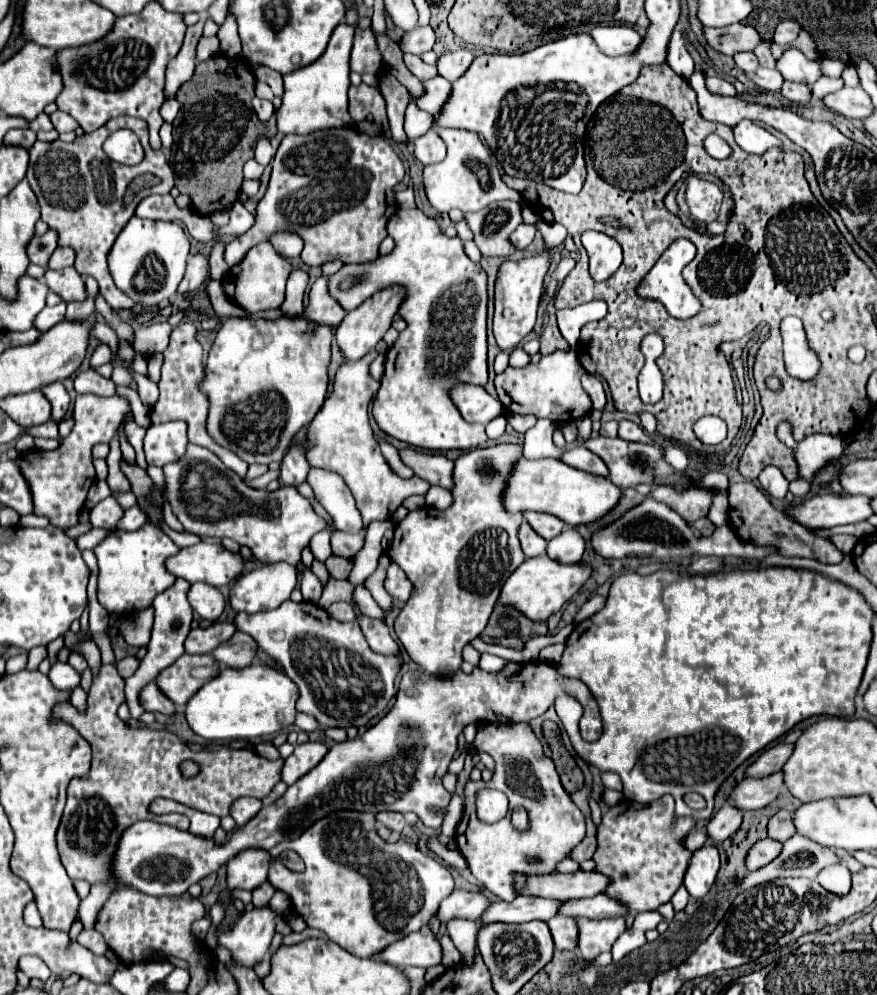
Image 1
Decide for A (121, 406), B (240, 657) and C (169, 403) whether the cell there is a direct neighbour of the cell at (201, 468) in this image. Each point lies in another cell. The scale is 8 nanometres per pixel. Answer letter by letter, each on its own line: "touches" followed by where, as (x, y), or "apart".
A: apart
B: apart
C: touches (217, 457)

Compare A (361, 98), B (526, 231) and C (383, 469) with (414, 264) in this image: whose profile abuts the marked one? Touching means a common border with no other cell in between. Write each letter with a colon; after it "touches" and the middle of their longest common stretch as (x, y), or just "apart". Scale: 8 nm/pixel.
A: apart
B: apart
C: touches (377, 390)

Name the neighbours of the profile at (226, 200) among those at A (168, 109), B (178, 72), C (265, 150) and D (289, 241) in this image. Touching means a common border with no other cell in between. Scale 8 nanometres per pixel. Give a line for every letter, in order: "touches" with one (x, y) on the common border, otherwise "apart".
A: touches (179, 109)
B: touches (185, 81)
C: touches (255, 145)
D: apart

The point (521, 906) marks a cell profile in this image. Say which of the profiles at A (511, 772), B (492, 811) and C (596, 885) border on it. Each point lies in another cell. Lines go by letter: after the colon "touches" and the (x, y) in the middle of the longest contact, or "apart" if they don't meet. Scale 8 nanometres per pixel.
A: touches (507, 901)
B: apart
C: touches (543, 897)

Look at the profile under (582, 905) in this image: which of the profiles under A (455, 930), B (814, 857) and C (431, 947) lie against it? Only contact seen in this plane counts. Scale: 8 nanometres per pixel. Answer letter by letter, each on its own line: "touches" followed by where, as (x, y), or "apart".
A: apart
B: apart
C: apart

